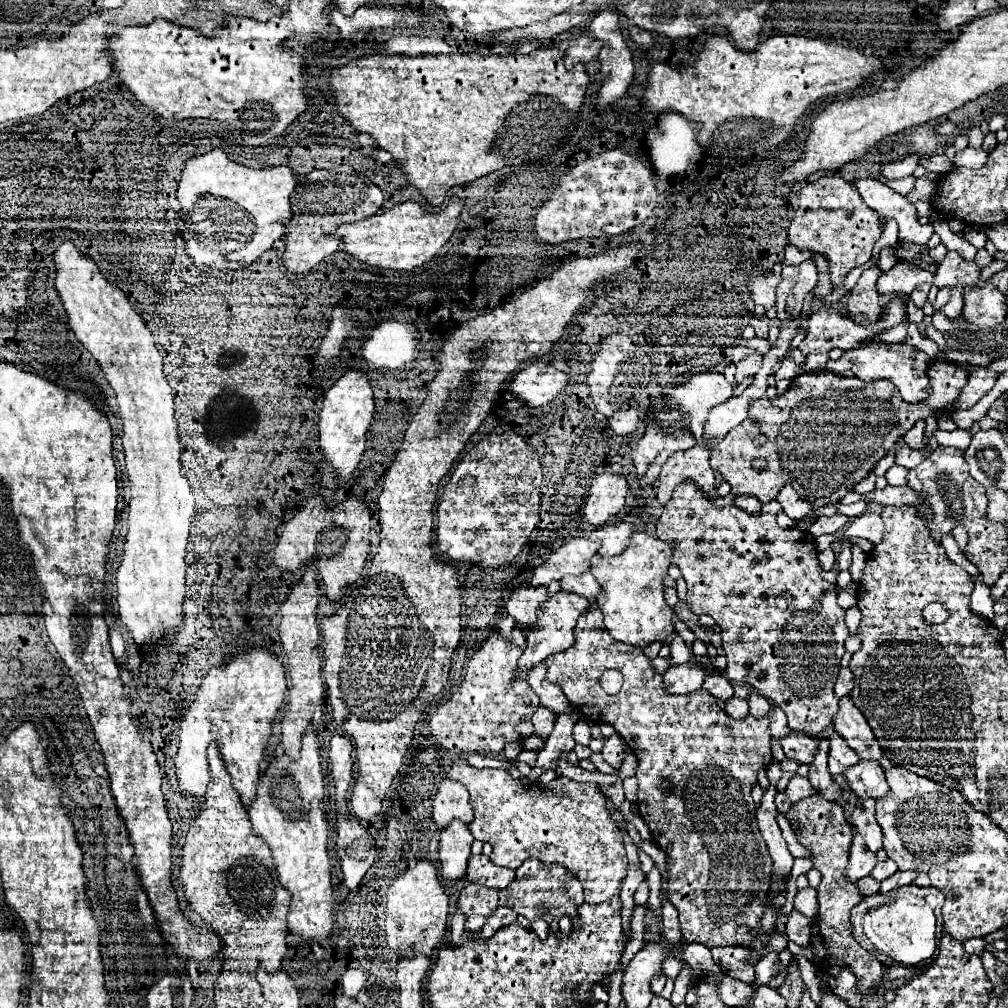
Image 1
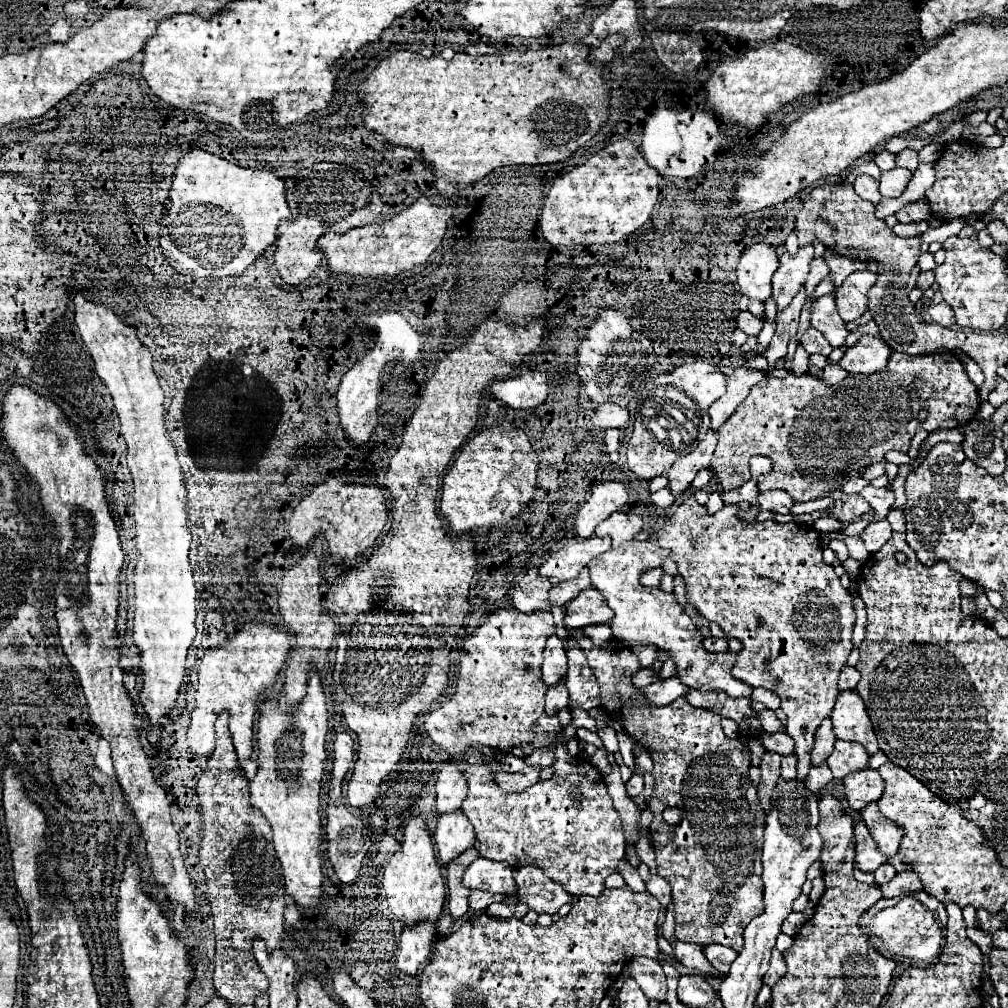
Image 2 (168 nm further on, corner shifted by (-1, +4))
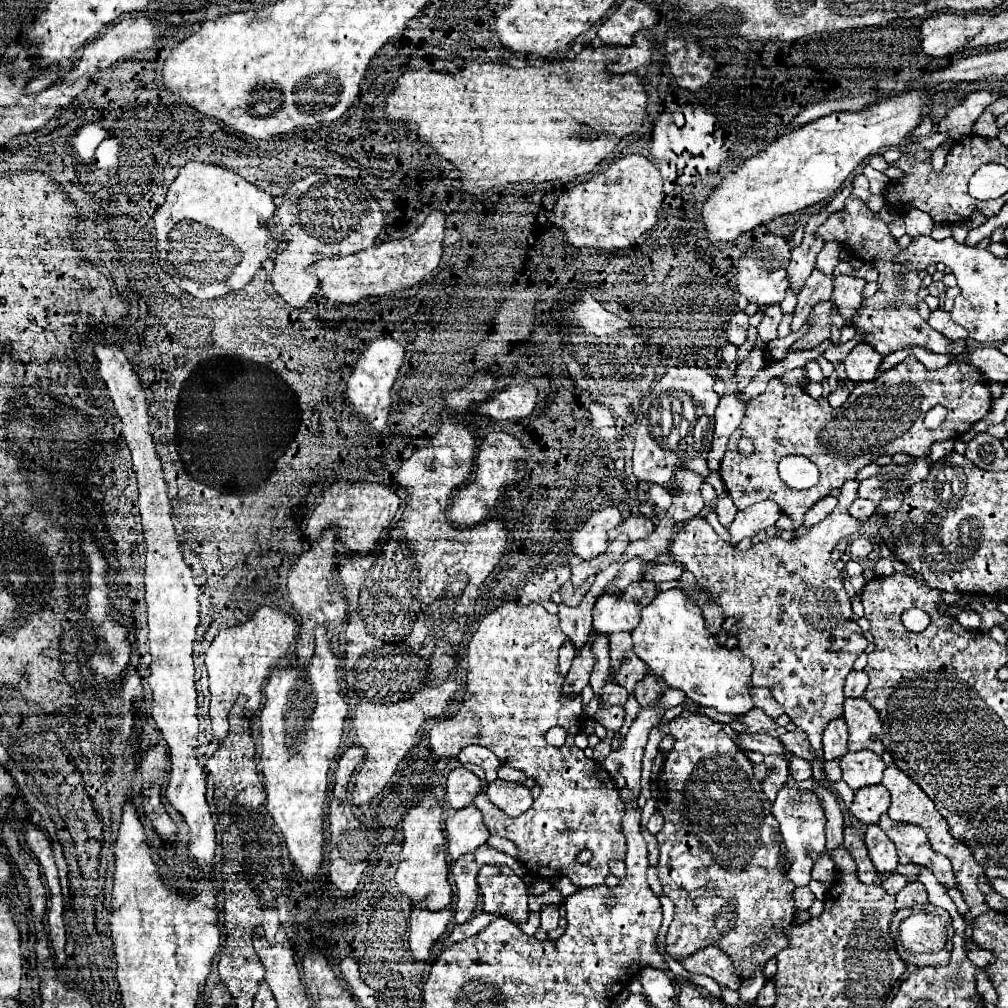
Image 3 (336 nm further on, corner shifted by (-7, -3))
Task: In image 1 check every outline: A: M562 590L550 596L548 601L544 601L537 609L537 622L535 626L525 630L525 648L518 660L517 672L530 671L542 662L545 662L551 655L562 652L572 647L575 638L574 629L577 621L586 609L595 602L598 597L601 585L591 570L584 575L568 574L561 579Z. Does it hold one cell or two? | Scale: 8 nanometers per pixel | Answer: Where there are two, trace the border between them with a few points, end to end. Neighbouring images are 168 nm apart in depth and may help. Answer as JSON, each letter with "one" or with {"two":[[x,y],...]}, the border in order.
{"A":{"two":[[561,591],[564,590],[583,595],[590,602]]}}

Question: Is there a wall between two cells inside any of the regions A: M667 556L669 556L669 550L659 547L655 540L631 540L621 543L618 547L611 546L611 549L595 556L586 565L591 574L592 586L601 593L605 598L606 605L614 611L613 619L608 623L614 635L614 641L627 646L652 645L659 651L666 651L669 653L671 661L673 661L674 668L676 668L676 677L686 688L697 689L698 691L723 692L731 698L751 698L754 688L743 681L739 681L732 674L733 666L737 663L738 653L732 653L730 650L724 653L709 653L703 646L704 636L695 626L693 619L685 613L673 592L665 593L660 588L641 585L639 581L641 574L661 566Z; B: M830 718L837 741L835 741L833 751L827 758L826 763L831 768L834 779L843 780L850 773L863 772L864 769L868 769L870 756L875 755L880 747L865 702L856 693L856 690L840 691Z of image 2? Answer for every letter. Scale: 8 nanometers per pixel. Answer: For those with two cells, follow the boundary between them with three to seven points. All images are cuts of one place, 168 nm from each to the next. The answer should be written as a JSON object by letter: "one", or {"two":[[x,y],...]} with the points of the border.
{"A":"one","B":{"two":[[837,739],[841,738],[858,742],[870,755]]}}

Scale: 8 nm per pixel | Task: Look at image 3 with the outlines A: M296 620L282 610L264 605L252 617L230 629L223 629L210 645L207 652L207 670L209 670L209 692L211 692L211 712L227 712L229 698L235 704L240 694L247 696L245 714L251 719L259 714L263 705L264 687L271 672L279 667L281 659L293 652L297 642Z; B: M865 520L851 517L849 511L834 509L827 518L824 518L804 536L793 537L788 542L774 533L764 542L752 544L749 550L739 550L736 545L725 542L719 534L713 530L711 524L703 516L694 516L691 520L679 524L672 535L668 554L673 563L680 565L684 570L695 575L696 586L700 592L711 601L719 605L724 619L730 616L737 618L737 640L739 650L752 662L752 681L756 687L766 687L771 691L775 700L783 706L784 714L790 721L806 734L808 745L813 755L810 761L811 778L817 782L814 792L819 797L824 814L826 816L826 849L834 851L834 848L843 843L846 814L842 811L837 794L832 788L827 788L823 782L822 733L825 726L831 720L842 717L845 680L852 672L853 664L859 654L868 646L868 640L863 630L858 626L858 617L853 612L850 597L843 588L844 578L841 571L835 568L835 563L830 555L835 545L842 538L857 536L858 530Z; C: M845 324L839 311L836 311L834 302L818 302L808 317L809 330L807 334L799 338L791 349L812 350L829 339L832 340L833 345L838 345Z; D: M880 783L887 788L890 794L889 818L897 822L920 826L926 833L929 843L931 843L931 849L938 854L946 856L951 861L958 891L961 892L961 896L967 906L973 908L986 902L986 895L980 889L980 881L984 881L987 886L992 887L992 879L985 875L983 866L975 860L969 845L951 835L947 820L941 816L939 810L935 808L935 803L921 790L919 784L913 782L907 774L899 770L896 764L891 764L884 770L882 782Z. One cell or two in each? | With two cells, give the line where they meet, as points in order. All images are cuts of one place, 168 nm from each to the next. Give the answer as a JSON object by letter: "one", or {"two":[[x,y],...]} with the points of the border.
{"A":"one","B":"one","C":{"two":[[835,309],[830,316],[830,338]]},"D":"one"}

